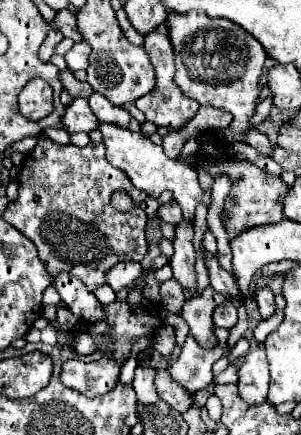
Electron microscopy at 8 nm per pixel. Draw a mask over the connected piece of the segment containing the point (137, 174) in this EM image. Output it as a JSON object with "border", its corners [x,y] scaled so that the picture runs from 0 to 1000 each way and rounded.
{"border":[[[339,283],[332,301],[346,310],[352,361],[359,361],[365,379],[379,379],[392,389],[412,389],[412,398],[425,398],[432,416],[458,434],[485,439],[505,453],[532,453],[538,439],[565,439],[578,448],[578,457],[591,462],[591,471],[605,476],[611,503],[645,499],[645,480],[651,480],[658,467],[698,462],[698,444],[678,444],[664,434],[658,402],[651,402],[645,384],[551,361],[551,352],[538,347],[532,333],[512,333],[498,320],[472,315],[465,306],[439,306],[425,297],[399,297],[399,292],[379,292],[379,287],[346,287]]]}

